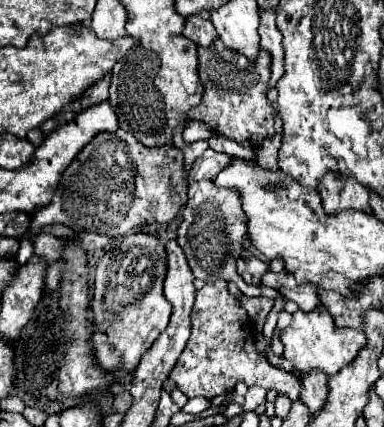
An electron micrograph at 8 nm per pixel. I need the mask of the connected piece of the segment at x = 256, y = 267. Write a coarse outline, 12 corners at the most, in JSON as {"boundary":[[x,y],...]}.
{"boundary":[[244,250],[238,274],[246,284],[260,284],[268,264]]}

